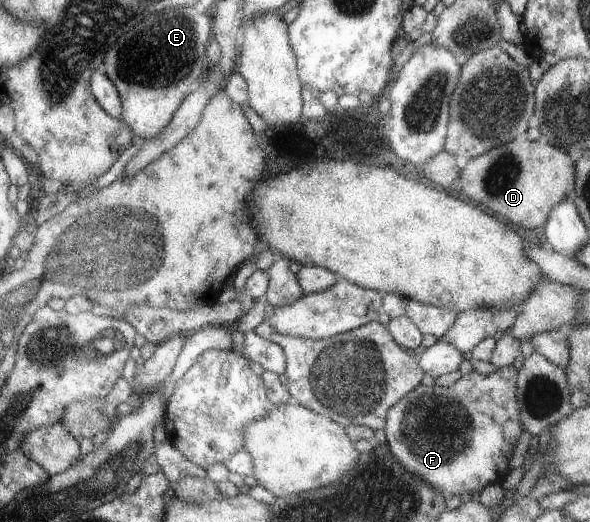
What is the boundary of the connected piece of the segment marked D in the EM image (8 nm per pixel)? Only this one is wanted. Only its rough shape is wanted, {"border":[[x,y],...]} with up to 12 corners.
{"border":[[516,137],[415,169],[518,227],[572,193],[563,149]]}

